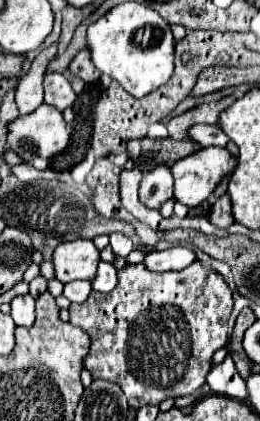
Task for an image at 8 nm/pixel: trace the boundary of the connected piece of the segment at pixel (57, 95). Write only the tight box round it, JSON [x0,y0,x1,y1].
[45,72,75,110]

